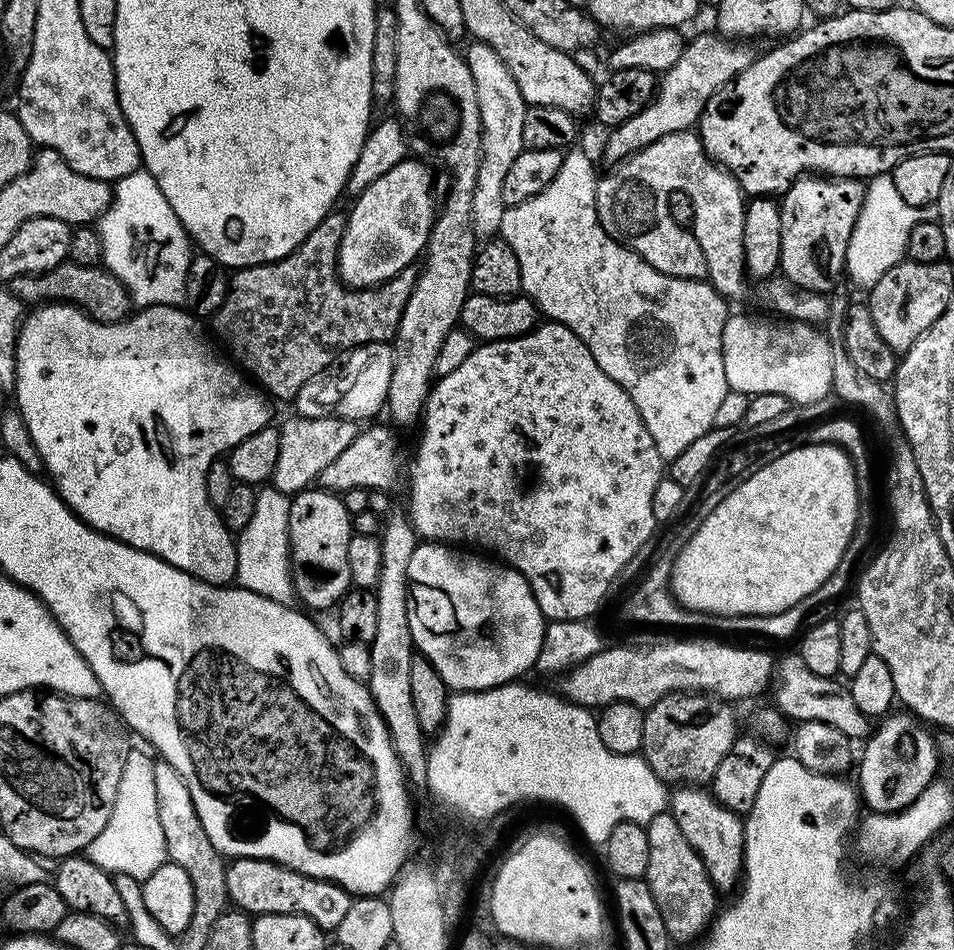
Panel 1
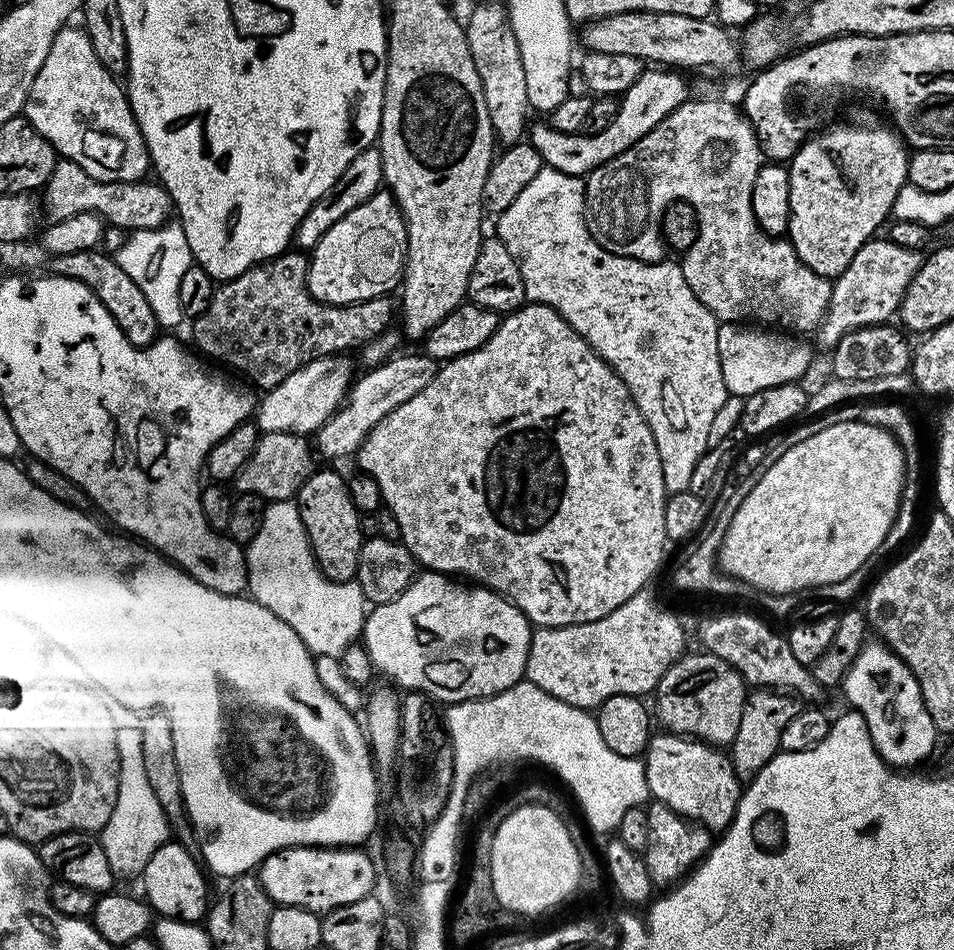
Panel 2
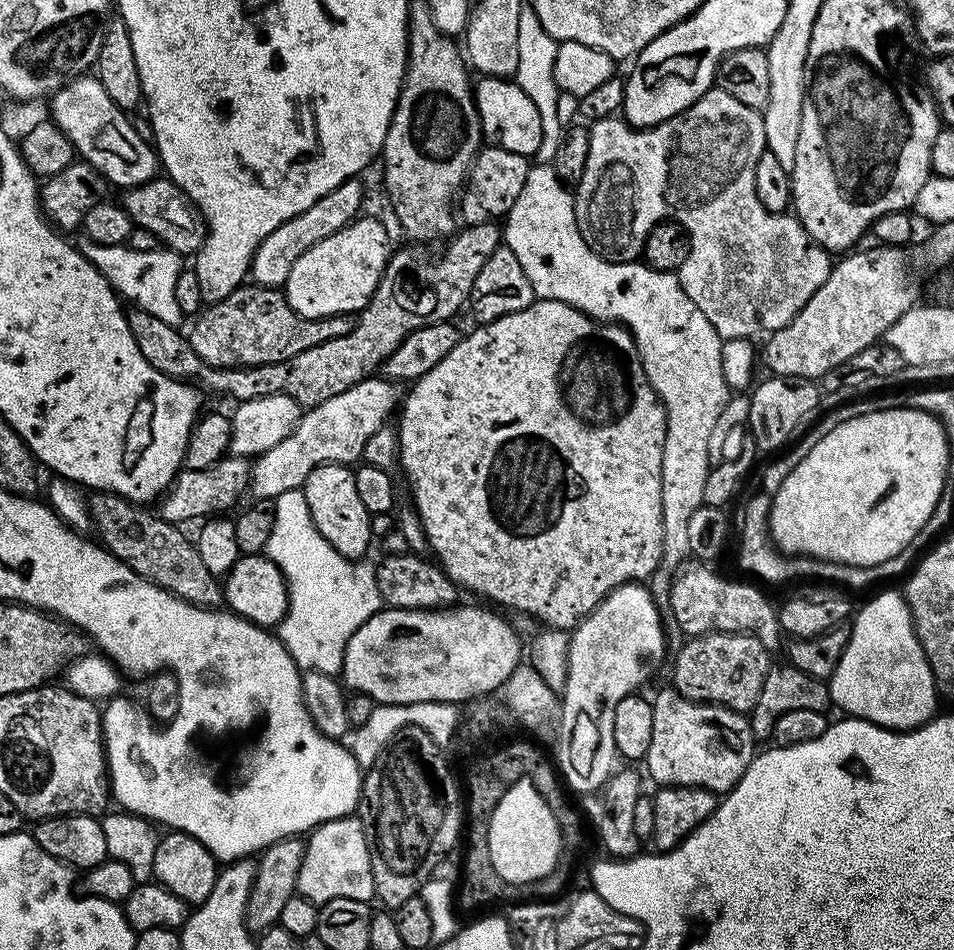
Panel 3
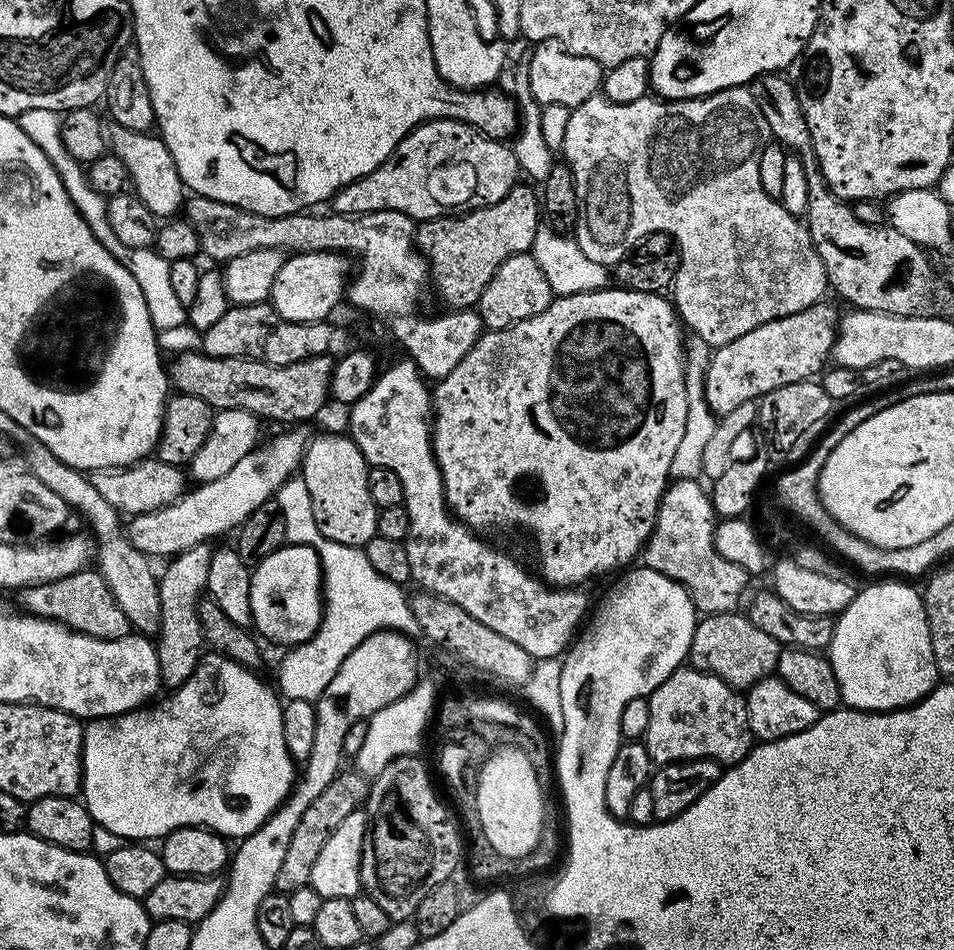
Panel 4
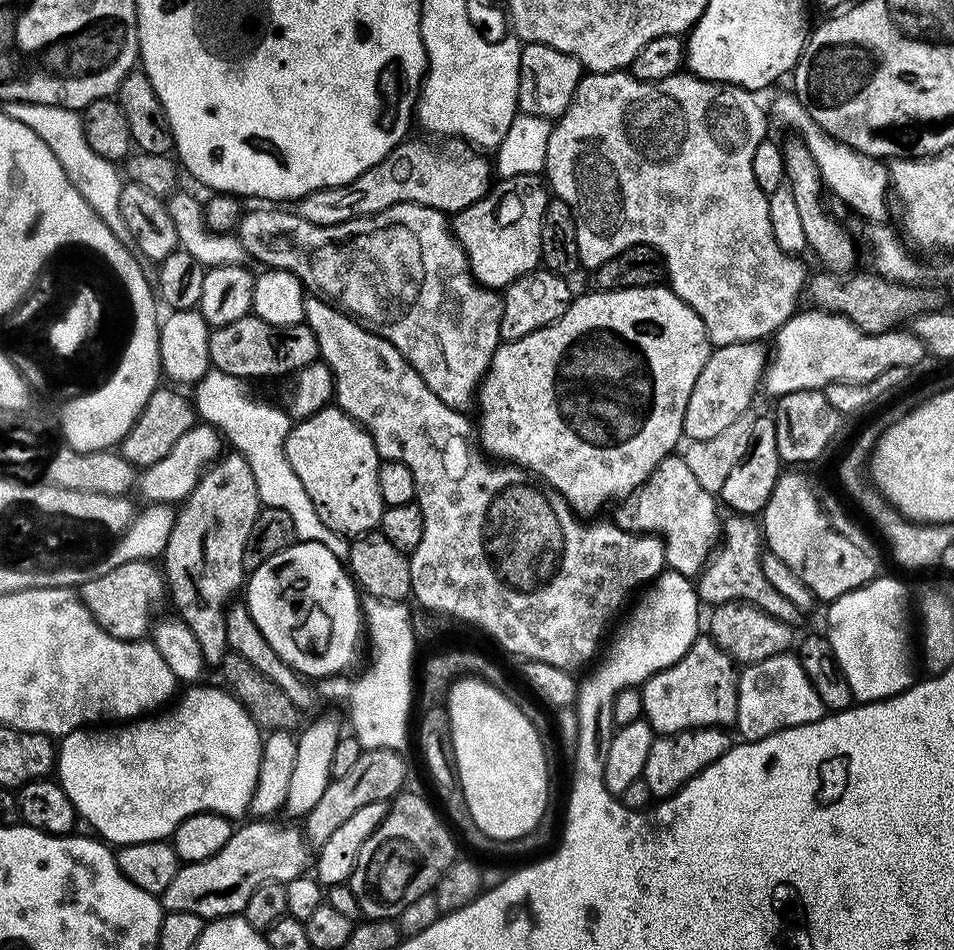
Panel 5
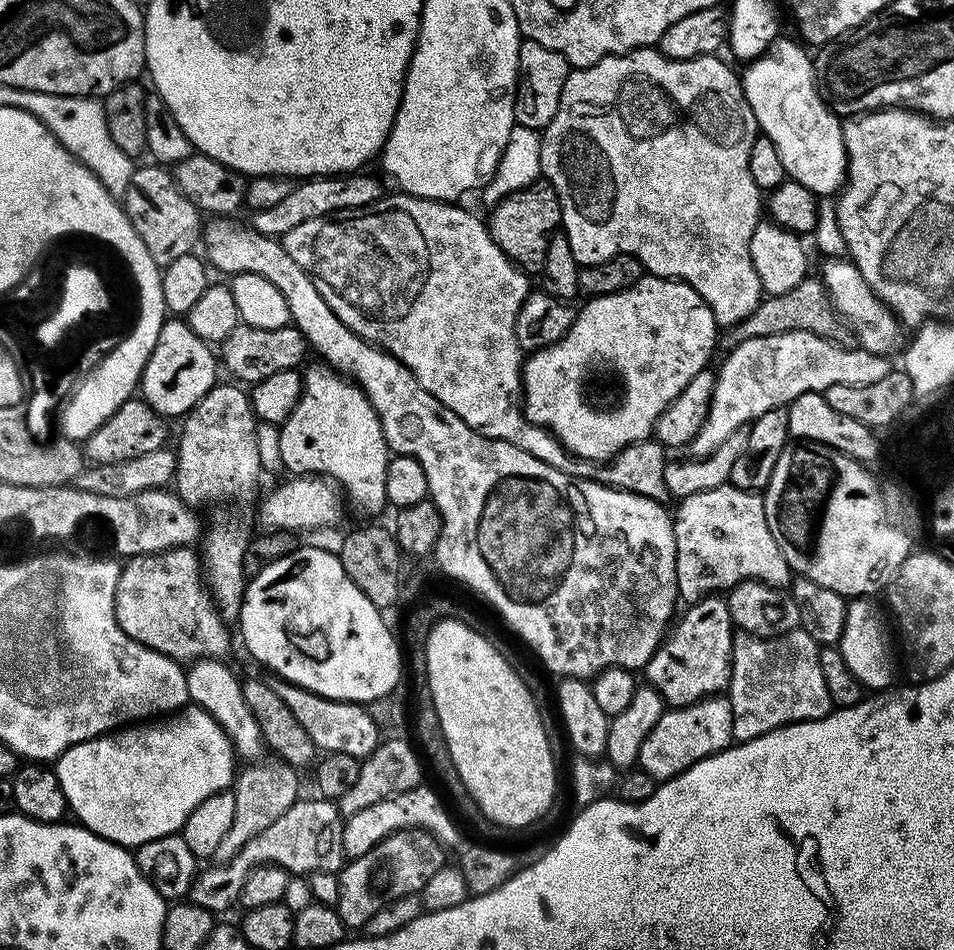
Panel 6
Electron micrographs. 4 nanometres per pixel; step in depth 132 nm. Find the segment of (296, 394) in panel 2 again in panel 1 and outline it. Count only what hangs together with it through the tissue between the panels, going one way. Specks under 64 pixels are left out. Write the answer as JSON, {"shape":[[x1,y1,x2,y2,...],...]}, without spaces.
{"shape":[[363,344,341,352,336,359,327,364,302,390,298,390,294,401,295,411,302,416,322,418,323,416,340,416,344,420,363,422,371,416,385,411,390,390,390,374,394,370,392,345]]}

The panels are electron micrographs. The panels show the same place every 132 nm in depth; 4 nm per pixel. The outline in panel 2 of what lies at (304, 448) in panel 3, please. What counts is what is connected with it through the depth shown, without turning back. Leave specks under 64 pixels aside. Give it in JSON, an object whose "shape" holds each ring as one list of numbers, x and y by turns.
{"shape":[[427,354,420,356,393,355,391,358,367,369,364,377,357,379,349,391,345,401,340,405,339,412,335,412,318,431,314,433,314,448,328,460,340,460,343,456,355,457,356,451,362,446,368,432,386,418,402,402,410,402,414,394,426,390,436,376,437,361]]}

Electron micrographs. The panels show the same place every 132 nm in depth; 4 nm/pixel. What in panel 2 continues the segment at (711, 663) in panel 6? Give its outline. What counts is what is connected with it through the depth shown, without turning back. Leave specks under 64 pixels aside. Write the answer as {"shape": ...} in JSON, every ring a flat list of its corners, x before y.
{"shape":[[657,731,648,741,648,751,642,757,649,797,657,804,665,804,679,816,694,820,713,834,729,828,740,801,742,782,736,777,731,755,719,747,694,740,691,736,676,736,673,732]]}

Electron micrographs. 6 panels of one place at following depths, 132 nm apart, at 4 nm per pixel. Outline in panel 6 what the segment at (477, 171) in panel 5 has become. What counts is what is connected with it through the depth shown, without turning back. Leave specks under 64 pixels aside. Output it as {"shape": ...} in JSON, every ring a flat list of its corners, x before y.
{"shape":[[337,174,301,179,282,202,269,209,253,211,250,216,252,217,250,227,253,232,262,236,283,238,290,230,294,230,294,226,299,226,301,222,310,222,310,218,322,218,329,216,331,212,341,212,351,208,366,208,380,199,382,189,374,177,360,175,364,174]]}

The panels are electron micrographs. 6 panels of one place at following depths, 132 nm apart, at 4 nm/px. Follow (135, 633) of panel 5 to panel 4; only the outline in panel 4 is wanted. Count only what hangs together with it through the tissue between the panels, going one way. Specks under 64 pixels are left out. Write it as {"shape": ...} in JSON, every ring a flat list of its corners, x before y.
{"shape":[[99,571,75,572,54,582,22,588,19,589,18,596,21,604,19,607,27,615,54,620,57,624,64,624,71,628,73,632,81,632,99,640,117,640,129,635,130,625,126,614,122,614,122,606,118,606,110,586,106,586]]}

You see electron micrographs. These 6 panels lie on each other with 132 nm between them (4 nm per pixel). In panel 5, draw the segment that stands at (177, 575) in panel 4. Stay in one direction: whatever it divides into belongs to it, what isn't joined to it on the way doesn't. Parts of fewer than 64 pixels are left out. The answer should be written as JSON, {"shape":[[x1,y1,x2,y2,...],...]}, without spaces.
{"shape":[[232,450,227,454,221,455,219,459,208,465,204,473,201,474,200,480,194,486,194,490,188,495,188,499,183,501,182,507,176,515,176,522,172,527,170,538,164,547,164,554,162,557,162,571,166,581,166,592,176,606,175,611,178,613,181,620,186,622,186,626,194,634,194,638,198,638,198,646,202,646,202,654,205,661,209,665,216,664,216,666,223,665,225,656,228,655,230,649,226,642,226,609,233,599,232,596,236,591,241,591,242,585,246,580,246,573,242,566,242,550,246,550,246,538,250,535,250,526,254,526,254,518,259,514,262,507,260,503,260,495,258,494,258,486,254,482,254,470,250,470,250,462,246,462,246,458,240,455,239,452]]}

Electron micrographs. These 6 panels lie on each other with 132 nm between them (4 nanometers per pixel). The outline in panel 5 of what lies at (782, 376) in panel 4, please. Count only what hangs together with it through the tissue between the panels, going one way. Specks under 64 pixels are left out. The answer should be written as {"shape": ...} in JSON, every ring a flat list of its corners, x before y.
{"shape":[[751,340,721,348,713,347,706,366,702,366,702,374,698,374,698,382,694,382,694,390,690,390,690,402,686,402,684,436,689,441,714,438,714,434,726,430,734,418,753,407,752,399,756,396,756,388,758,392,761,387,770,359,769,349,764,346]]}

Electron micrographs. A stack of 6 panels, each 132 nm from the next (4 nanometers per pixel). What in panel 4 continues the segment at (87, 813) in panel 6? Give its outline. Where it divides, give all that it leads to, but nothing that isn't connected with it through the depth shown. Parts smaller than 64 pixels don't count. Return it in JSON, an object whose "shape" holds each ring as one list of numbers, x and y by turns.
{"shape":[[220,654,213,657,213,660,201,659,194,674,190,674,188,681,169,695,172,696,169,700,164,700,161,704,153,703,151,706,137,708,135,712,124,712,120,716,90,720,84,724,82,803,99,827,101,824,106,831,121,836,121,841,156,842,167,836,169,832,173,832,175,828,208,828,211,832,217,832,225,838,233,838,232,836,243,838,254,834,254,830,258,830,266,823,273,812,288,799,298,776,298,768,286,746,284,710,277,689,272,684,270,686,266,681,259,680,256,677,257,673,241,664,239,660,225,658]]}

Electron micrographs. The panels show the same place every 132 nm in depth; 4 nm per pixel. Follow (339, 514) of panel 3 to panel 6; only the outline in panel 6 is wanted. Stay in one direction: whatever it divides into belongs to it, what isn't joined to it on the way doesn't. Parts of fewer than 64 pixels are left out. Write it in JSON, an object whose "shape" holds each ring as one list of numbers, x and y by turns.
{"shape":[[316,362,302,379,304,389,298,406,294,406,288,421,279,425,279,463,296,476,318,476,335,482,360,512,382,511,388,504,386,466,390,449,370,398,348,377,323,362]]}

